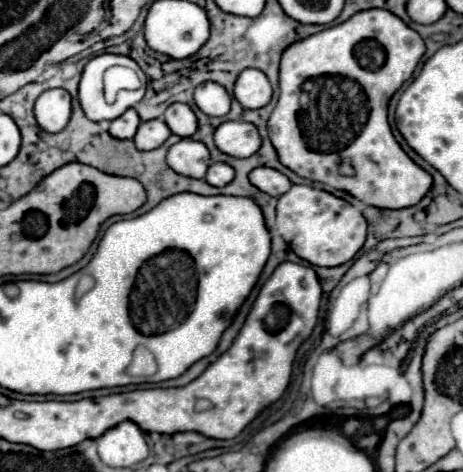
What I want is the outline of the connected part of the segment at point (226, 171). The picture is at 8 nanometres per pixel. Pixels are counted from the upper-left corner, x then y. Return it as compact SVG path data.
M212 163L206 173L206 181L214 187L224 187L234 179L234 169L228 163Z

